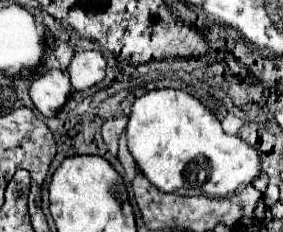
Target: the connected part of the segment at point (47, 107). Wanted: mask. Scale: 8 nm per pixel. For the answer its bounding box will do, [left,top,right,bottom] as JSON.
[29,70,71,118]

